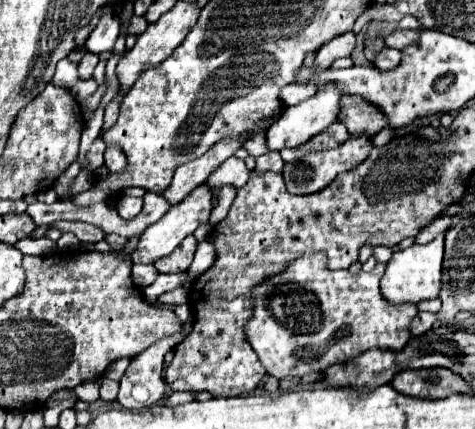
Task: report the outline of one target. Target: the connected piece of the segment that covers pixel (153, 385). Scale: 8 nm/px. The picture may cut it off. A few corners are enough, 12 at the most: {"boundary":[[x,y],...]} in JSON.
{"boundary":[[155,342],[133,358],[117,402],[143,410],[165,394],[163,356],[177,342]]}

